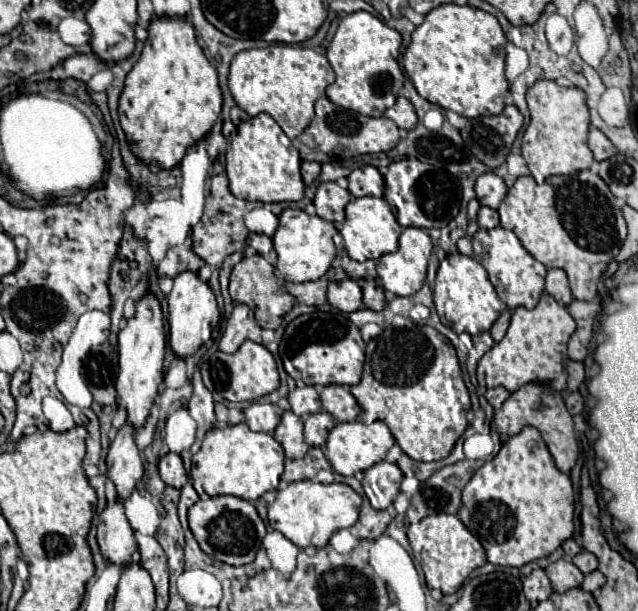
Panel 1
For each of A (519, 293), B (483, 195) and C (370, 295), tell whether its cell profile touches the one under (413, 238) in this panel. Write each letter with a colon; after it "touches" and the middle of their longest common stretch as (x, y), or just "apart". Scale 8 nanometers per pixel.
A: apart
B: apart
C: touches (382, 286)

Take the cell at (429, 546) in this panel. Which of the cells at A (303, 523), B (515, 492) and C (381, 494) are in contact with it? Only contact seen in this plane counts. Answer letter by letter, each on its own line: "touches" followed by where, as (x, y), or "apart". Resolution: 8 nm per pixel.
A: apart
B: touches (473, 535)
C: apart

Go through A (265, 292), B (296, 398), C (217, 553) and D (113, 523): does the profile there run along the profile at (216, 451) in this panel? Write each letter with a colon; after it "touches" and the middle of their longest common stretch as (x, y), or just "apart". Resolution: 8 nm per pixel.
A: apart
B: apart
C: touches (236, 496)
D: apart

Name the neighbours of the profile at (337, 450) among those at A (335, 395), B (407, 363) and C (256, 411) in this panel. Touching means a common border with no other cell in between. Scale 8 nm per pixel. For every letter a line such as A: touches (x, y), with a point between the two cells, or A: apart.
A: touches (347, 421)
B: touches (384, 424)
C: apart

